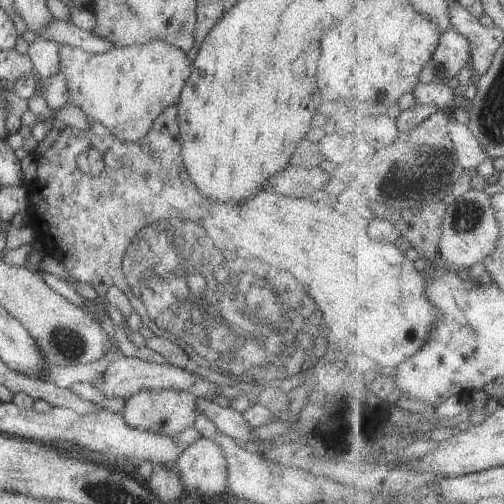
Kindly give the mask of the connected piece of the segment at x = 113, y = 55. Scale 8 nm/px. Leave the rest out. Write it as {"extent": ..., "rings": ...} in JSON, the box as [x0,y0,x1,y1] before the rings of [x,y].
{"extent":[60,40,192,142],"rings":[[[152,40],[150,44],[134,44],[126,47],[110,48],[106,53],[88,54],[78,47],[60,45],[60,72],[66,76],[70,100],[66,104],[76,104],[89,122],[100,123],[110,134],[122,142],[138,142],[145,137],[156,117],[165,108],[177,105],[186,80],[190,77],[192,64],[186,52],[162,42]]]}

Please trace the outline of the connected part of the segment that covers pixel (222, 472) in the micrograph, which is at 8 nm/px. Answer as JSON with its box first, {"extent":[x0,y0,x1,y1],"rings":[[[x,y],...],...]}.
{"extent":[177,437,228,501],"rings":[[[207,437],[186,447],[177,460],[178,475],[190,496],[219,501],[228,494],[227,462],[222,448]]]}

